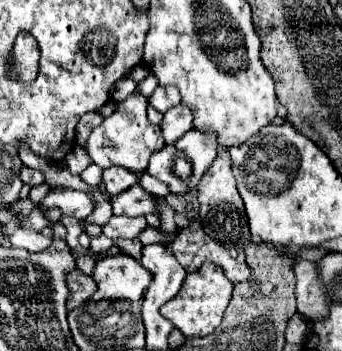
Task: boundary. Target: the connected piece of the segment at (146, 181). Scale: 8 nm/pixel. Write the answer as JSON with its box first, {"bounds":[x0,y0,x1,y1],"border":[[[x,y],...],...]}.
{"bounds":[140,172,170,198],"border":[[[146,172],[140,176],[140,184],[148,190],[148,192],[152,192],[152,194],[158,194],[158,196],[162,196],[162,198],[166,198],[168,194],[170,194],[170,190],[168,190],[168,184],[164,186],[164,182],[160,182],[160,180],[156,180],[156,178],[152,178],[152,176],[148,176]]]}

